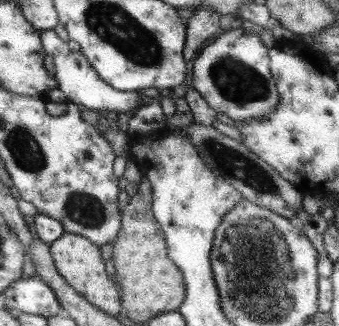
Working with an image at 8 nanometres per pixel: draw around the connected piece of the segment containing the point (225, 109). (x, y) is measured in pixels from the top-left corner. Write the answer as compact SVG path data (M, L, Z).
M241 26L226 31L213 43L202 49L201 56L194 60L191 79L192 87L202 95L208 106L212 107L217 113L226 114L228 118L235 122L247 122L254 118L269 116L272 111L277 110L276 107L280 103L278 84L274 79L270 65L269 48L262 43L260 36L256 36L256 32L249 32Z

